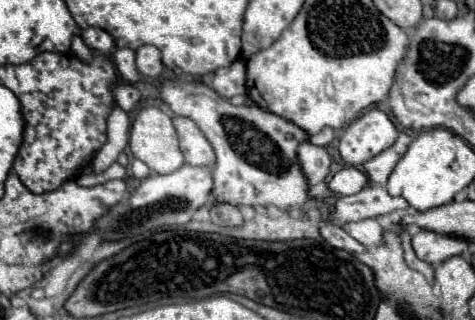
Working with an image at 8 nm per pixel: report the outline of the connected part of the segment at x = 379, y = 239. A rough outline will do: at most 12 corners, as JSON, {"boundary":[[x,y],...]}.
{"boundary":[[378,220],[344,224],[344,230],[364,246],[384,242]]}

